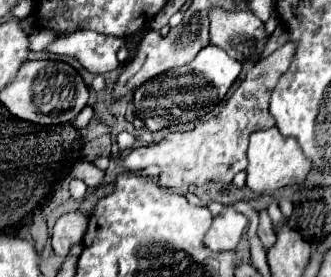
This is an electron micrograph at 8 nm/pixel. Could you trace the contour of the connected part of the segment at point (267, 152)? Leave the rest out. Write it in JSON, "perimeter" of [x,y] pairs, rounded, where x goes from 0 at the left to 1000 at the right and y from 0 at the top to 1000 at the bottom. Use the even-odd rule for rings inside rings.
{"perimeter":[[[837,458],[770,473],[758,487],[746,567],[752,567],[746,675],[758,690],[770,690],[770,697],[831,690],[831,682],[855,675],[855,668],[915,661],[927,625],[934,625],[934,610],[940,610],[940,581],[915,560],[915,545],[903,538],[903,516],[885,495],[849,487],[849,473]]]}

